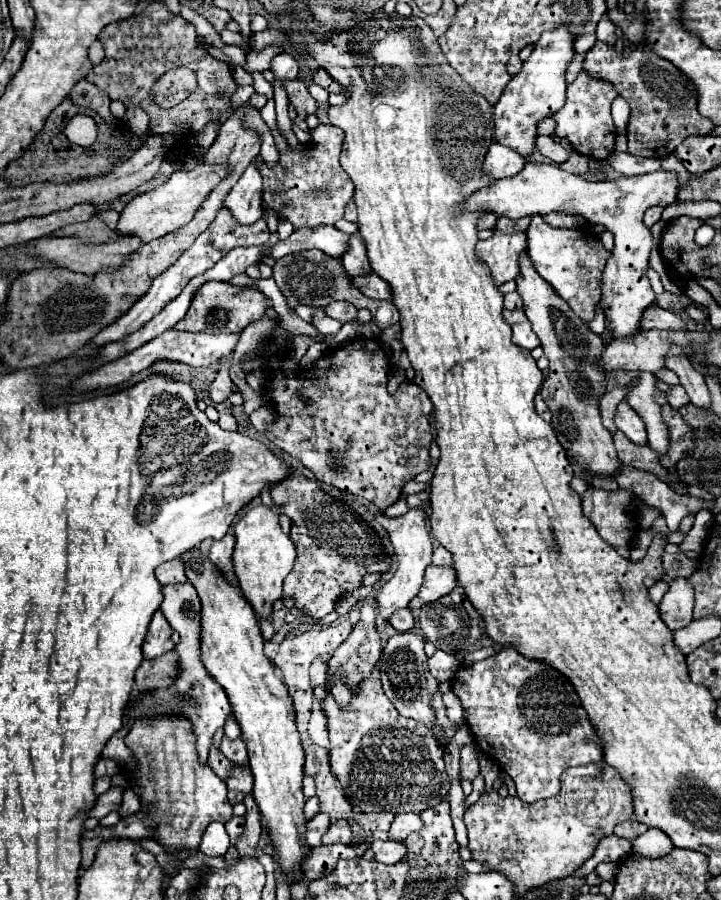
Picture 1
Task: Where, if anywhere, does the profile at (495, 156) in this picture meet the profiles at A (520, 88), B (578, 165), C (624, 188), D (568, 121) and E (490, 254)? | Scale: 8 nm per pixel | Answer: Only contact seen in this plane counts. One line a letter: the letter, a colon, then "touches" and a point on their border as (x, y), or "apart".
A: touches (512, 149)
B: apart
C: touches (512, 175)
D: apart
E: apart

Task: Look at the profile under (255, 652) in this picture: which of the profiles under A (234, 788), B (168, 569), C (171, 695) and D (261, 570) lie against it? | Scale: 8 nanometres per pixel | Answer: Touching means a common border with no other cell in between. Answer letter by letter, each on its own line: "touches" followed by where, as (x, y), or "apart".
A: touches (252, 777)
B: touches (184, 568)
C: touches (200, 649)
D: touches (248, 602)

